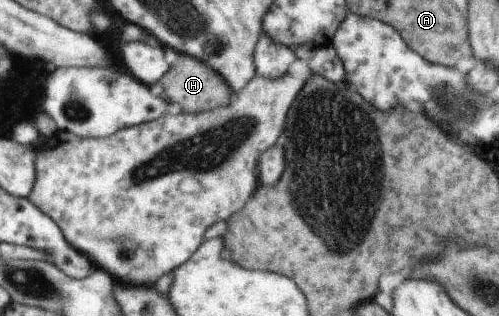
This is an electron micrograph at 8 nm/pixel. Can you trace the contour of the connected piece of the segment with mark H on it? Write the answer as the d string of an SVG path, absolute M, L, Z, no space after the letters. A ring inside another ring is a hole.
M181 55L179 67L171 67L169 73L163 77L165 93L173 103L181 103L187 113L199 113L199 111L209 111L229 104L231 99L231 89L227 80L217 71L213 71L209 65L193 59L191 55Z

